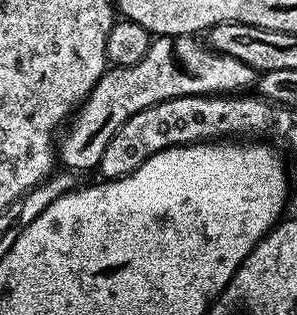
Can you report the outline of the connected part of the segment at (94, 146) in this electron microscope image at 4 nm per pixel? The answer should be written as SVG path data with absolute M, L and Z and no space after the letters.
M157 36L141 62L124 68L108 67L58 137L57 156L62 167L67 170L80 168L83 172L98 169L101 154L105 154L105 146L109 146L113 134L117 134L133 114L157 102L182 96L241 94L256 87L255 69L241 62L241 58L221 54L201 41L194 36Z

